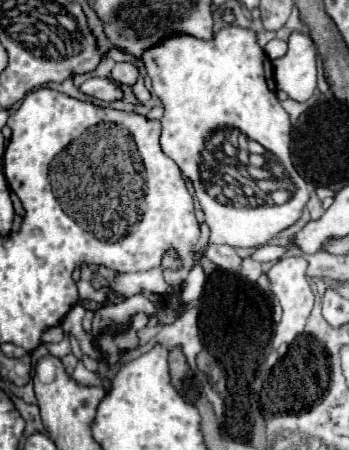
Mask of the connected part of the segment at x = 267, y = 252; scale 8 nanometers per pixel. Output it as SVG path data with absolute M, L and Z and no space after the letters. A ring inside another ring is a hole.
M264 245L256 251L252 251L252 259L258 261L258 263L264 263L264 261L278 261L284 253L286 253L288 247L274 247L274 245Z

